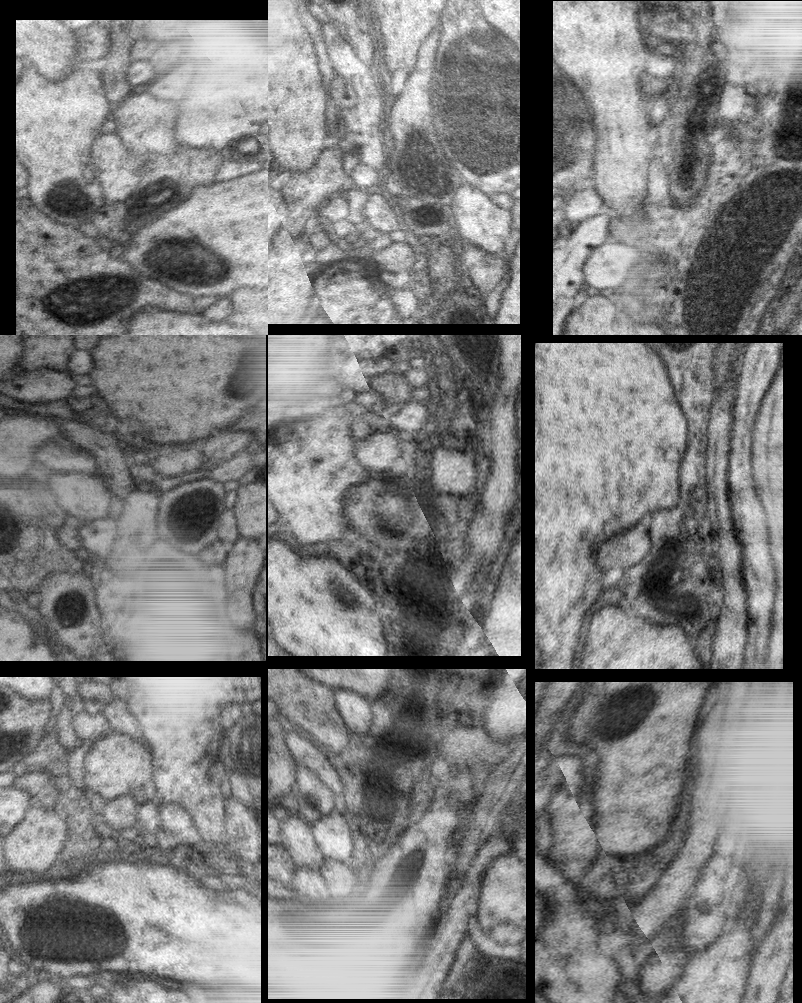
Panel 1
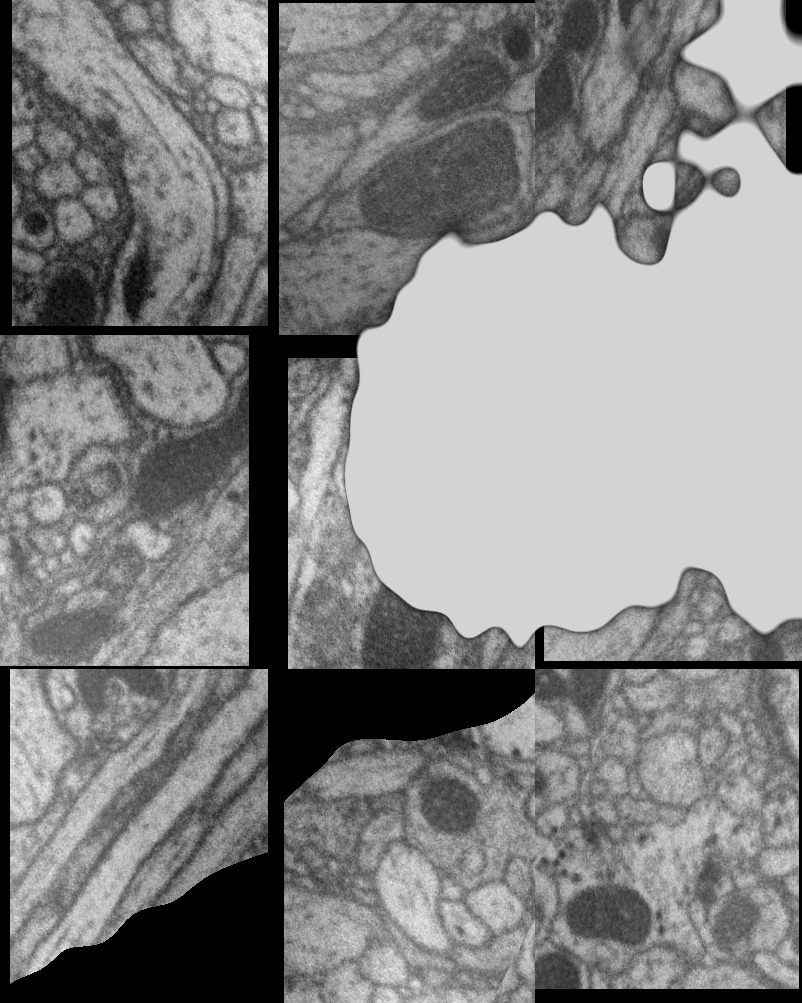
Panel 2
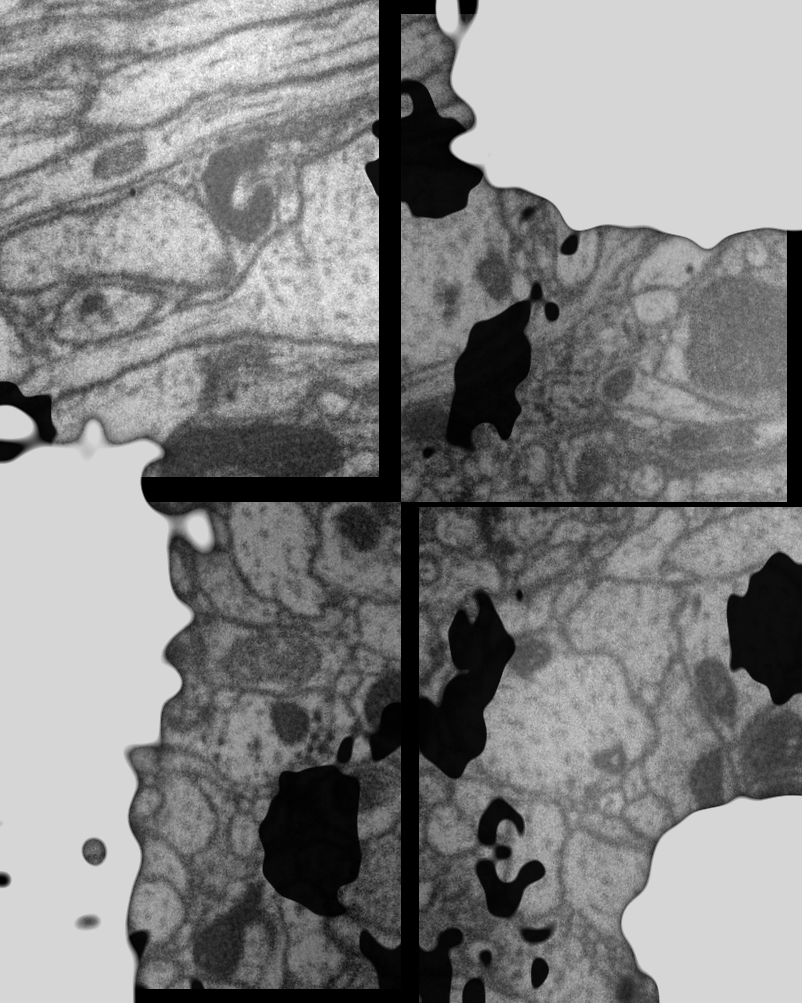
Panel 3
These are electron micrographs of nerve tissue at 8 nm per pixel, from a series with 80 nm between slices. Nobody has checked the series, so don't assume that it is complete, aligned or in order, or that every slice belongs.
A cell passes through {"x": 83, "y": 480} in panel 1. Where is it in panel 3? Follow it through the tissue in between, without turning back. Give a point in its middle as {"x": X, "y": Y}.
{"x": 447, "y": 831}

